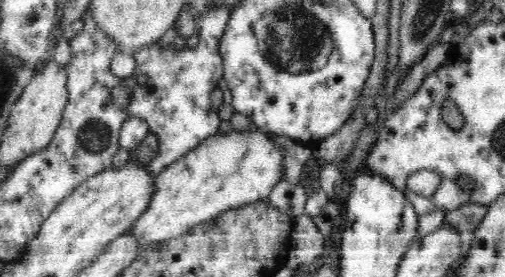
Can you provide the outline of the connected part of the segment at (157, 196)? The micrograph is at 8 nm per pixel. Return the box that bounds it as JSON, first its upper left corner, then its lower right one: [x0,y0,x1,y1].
[129,128,284,247]

